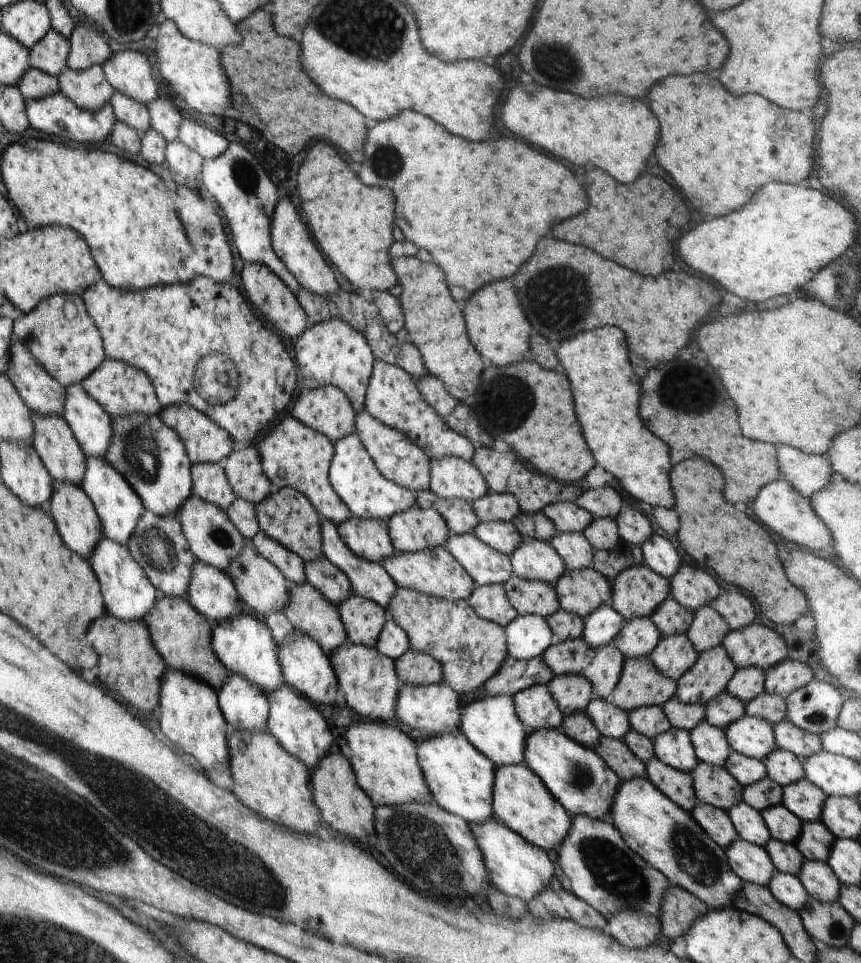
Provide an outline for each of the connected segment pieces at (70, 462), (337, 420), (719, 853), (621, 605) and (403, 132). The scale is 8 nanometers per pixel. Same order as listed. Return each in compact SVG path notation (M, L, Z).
M33 413L33 427L34 432L30 443L41 455L42 462L54 480L71 482L75 485L80 484L84 480L85 462L88 457L82 450L82 446L77 441L69 423L60 415Z
M337 386L303 388L290 412L306 426L325 434L333 443L347 434L356 433L355 410Z
M629 778L621 781L615 792L609 810L609 821L621 834L630 850L639 854L654 870L661 872L672 885L679 886L697 896L710 909L732 906L731 900L740 890L743 881L731 871L725 849L718 846L714 839L695 821L695 818L682 807L674 804L651 780Z
M645 564L634 565L619 572L612 580L609 603L629 621L631 618L650 617L671 594L671 583L666 577L650 570Z
M402 112L396 120L378 122L370 128L363 154L358 178L368 186L386 186L394 192L396 224L404 238L434 256L434 262L442 266L447 276L451 295L461 304L484 284L514 276L554 224L582 214L588 208L586 192L574 174L564 164L556 164L556 160L540 154L532 146L514 138L476 144L464 138L460 140L446 130L442 134L442 126L416 112Z

